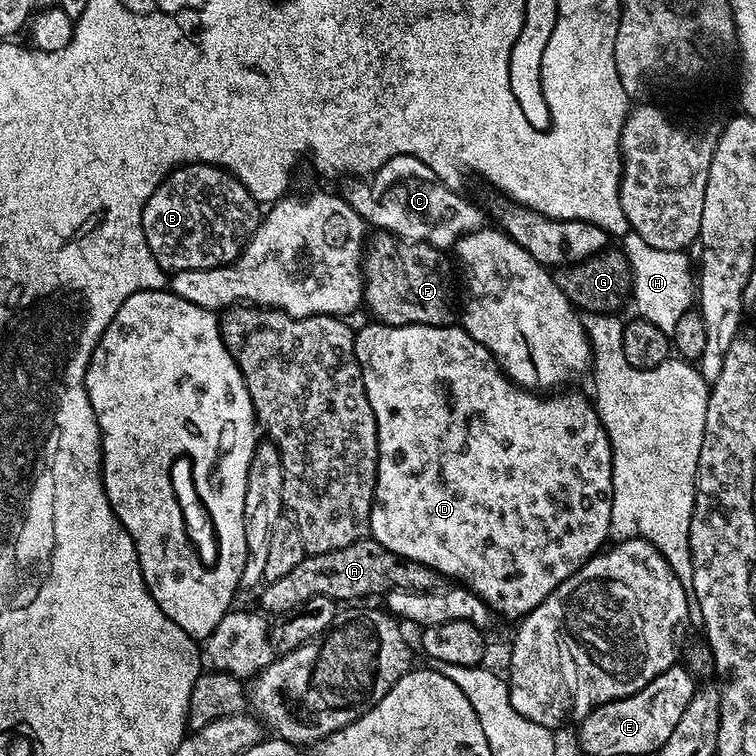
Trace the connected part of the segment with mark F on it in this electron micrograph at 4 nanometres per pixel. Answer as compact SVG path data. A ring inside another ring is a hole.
M383 230L369 239L362 261L364 269L363 307L372 311L371 319L381 324L406 326L429 324L448 326L458 316L456 288L452 285L453 261L443 256L434 244L405 242Z

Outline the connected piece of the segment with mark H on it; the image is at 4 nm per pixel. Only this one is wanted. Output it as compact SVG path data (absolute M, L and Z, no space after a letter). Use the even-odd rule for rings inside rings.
M631 230L622 237L622 244L622 251L632 265L630 296L633 301L636 299L639 319L649 320L662 331L675 325L694 304L694 264L688 261L689 253L658 250Z

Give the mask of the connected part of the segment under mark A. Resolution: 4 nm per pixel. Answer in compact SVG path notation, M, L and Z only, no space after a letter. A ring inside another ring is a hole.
M365 538L354 542L350 546L332 548L326 554L305 555L304 560L298 562L298 566L294 566L294 570L290 570L290 574L286 574L286 578L278 578L278 582L267 585L263 592L265 591L265 606L272 611L272 614L279 614L289 612L302 602L306 602L306 598L314 598L315 596L329 596L331 600L337 602L343 602L343 600L348 600L344 602L356 602L359 601L356 600L359 596L368 596L371 592L386 593L392 591L393 588L410 588L415 592L429 592L441 587L441 584L440 573L435 572L430 566L407 560L401 556L395 556L393 552L386 551L376 540Z

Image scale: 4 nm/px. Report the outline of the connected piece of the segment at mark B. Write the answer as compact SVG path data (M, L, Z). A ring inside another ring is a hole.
M186 164L169 172L144 204L144 237L160 267L165 270L182 268L218 268L231 264L248 243L257 223L256 200L231 172L214 164Z

